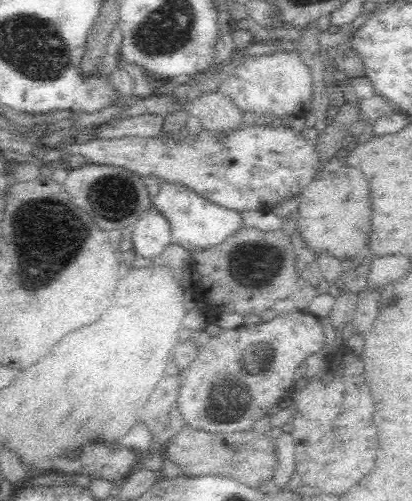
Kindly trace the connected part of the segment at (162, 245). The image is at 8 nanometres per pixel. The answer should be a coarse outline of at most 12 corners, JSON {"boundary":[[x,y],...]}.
{"boundary":[[153,204],[132,232],[135,252],[165,255],[171,224]]}

